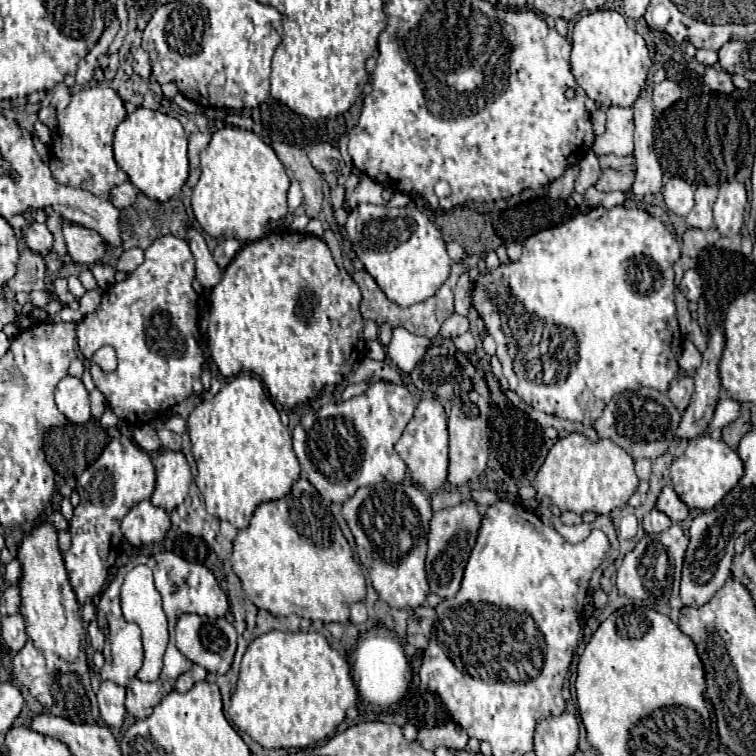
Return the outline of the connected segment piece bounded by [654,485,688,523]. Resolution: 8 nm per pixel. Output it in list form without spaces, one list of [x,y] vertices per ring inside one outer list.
[[[666,485],[666,487],[662,489],[662,493],[658,495],[654,507],[656,507],[658,511],[666,513],[674,523],[684,521],[684,519],[688,517],[688,507],[678,499],[678,495],[676,495],[674,489],[672,489],[672,485]]]

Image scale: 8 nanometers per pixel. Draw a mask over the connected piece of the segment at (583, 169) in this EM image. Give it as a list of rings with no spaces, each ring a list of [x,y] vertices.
[[[590,151],[580,161],[580,175],[576,179],[576,193],[586,193],[588,187],[596,185],[598,177],[600,177],[600,165],[598,165],[596,155]]]

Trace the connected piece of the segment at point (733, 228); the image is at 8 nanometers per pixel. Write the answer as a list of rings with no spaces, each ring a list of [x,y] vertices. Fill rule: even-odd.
[[[726,181],[720,185],[720,195],[714,205],[714,225],[724,237],[734,237],[744,225],[746,189],[738,181]]]

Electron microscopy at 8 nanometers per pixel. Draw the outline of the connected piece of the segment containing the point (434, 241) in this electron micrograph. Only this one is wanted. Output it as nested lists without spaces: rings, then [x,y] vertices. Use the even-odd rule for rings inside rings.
[[[362,203],[356,211],[350,211],[346,229],[352,249],[386,297],[400,307],[410,307],[426,301],[440,289],[440,285],[448,279],[452,261],[448,257],[442,233],[430,223],[430,219],[416,207],[412,215],[402,211],[404,209]]]

